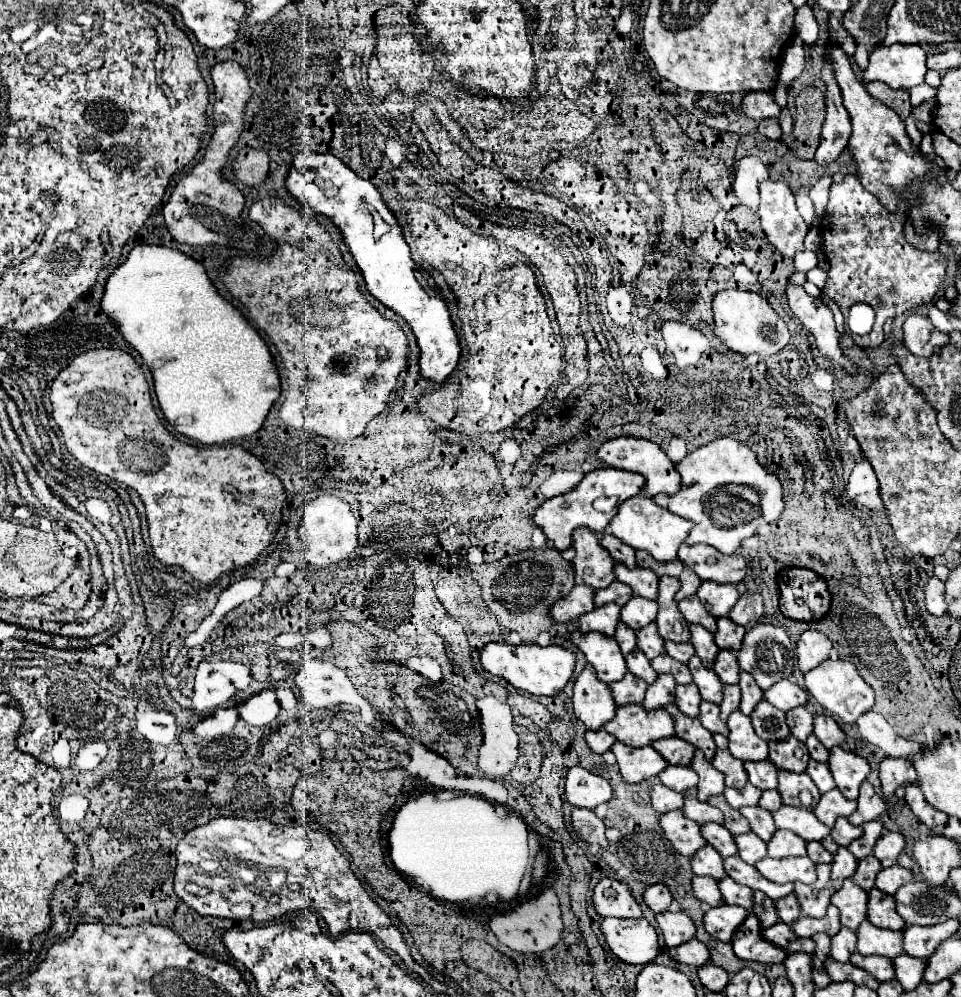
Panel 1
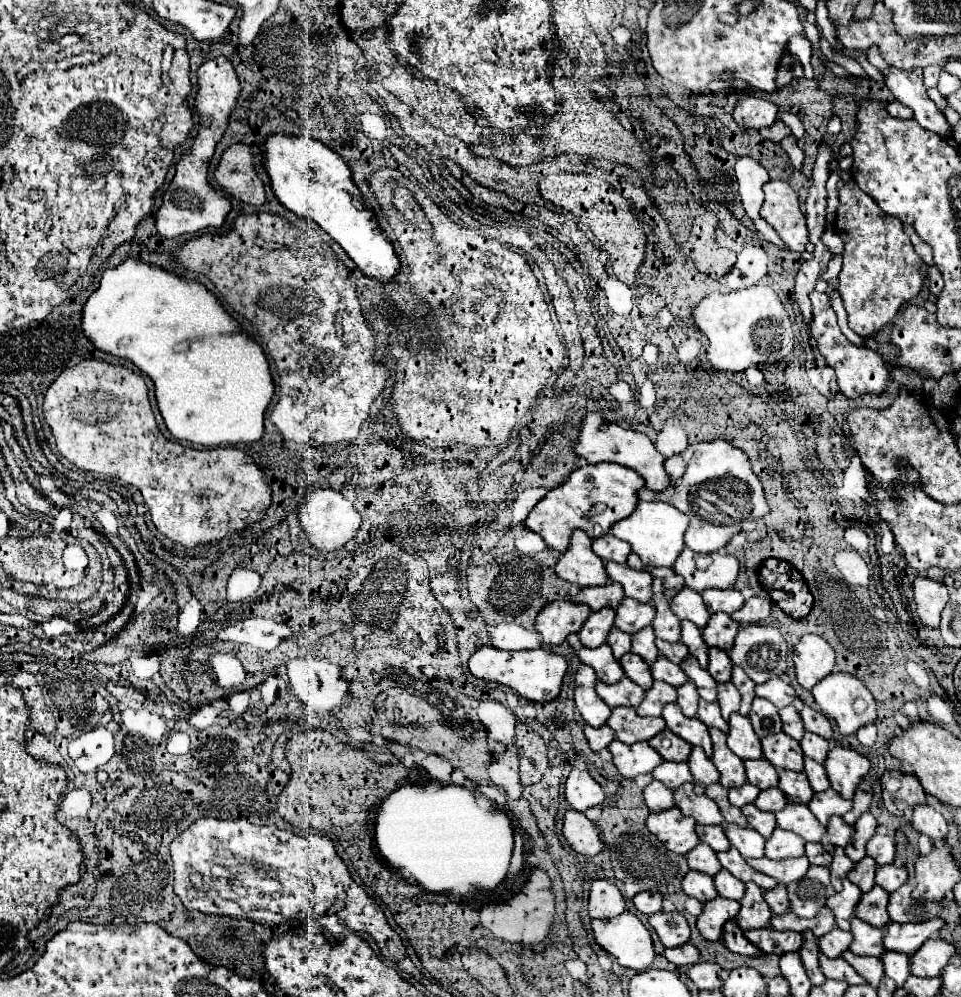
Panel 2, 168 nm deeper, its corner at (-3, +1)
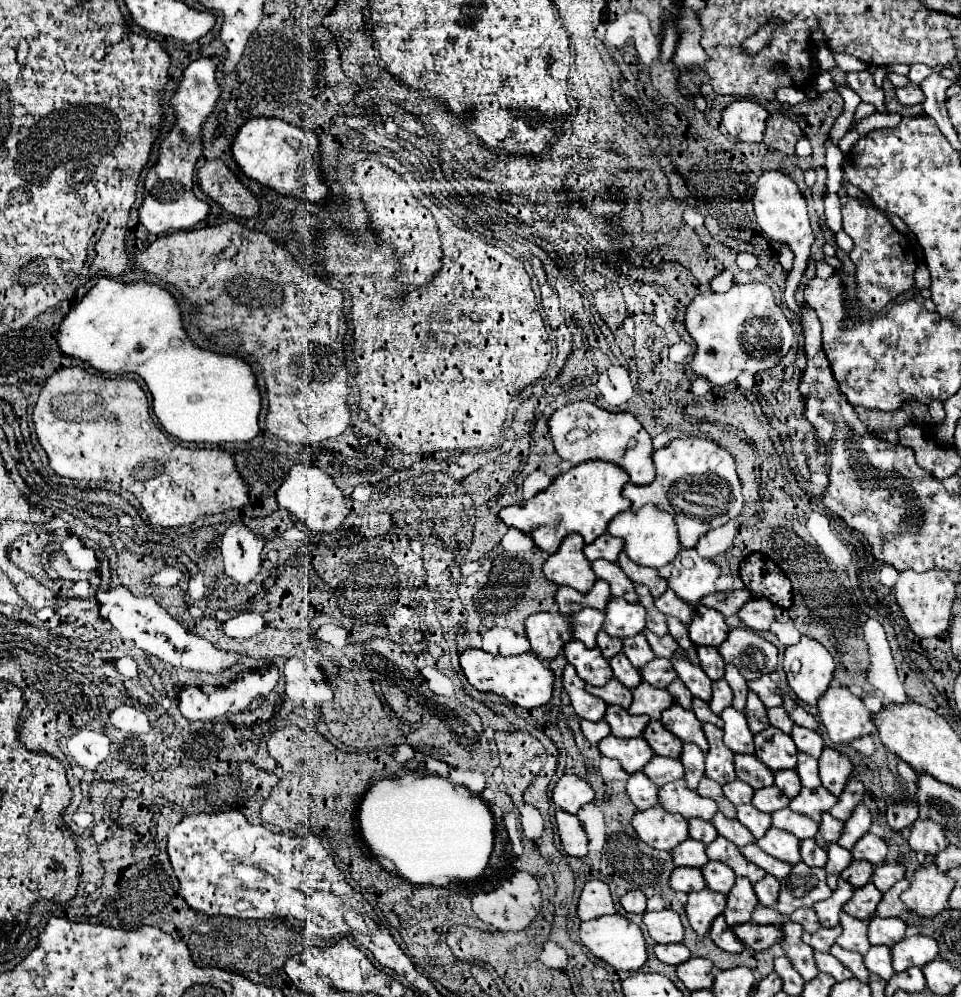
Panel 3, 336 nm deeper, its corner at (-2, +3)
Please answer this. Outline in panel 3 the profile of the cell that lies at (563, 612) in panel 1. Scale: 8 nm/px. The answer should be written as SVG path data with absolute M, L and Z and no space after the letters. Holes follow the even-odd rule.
M540 612L528 616L524 622L524 630L530 642L530 652L534 652L542 660L554 660L564 644L572 638L568 620L570 616L562 616L560 612Z

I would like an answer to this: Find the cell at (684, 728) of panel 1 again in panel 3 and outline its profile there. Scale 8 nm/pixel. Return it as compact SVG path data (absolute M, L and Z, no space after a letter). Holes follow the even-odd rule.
M672 704L666 712L662 712L660 722L668 732L672 732L682 742L694 742L696 746L700 746L702 752L706 752L708 742L706 742L706 736L702 732L702 724L694 716L692 710L686 710L678 704Z

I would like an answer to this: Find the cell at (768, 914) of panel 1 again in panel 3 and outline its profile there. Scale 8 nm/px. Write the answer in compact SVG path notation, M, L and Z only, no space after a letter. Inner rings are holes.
M736 878L736 884L728 892L728 904L724 908L724 918L728 926L748 922L752 916L752 910L758 906L758 900L752 890L752 882L746 878Z

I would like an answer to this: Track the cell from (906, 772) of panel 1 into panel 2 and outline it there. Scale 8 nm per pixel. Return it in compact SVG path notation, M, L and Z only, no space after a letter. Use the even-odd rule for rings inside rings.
M887 770L881 776L881 786L883 786L883 804L895 816L903 816L905 808L909 806L913 808L917 804L925 804L925 792L915 774L903 774L901 770Z

